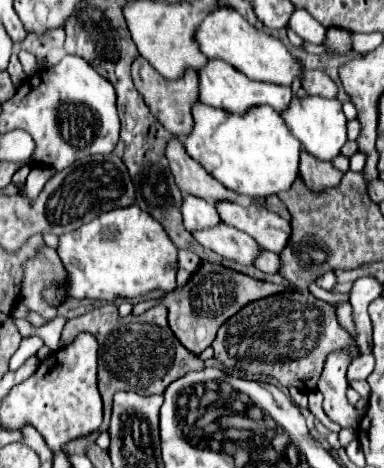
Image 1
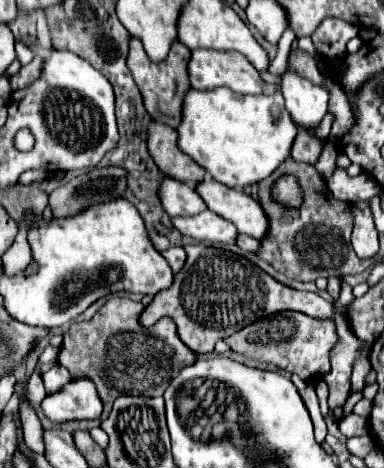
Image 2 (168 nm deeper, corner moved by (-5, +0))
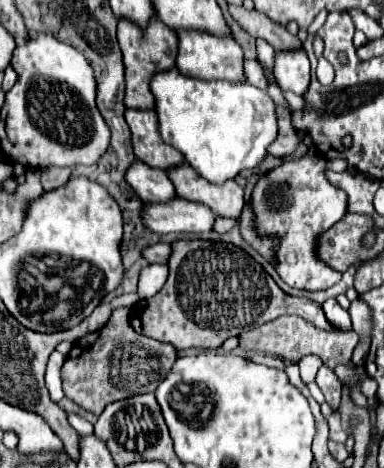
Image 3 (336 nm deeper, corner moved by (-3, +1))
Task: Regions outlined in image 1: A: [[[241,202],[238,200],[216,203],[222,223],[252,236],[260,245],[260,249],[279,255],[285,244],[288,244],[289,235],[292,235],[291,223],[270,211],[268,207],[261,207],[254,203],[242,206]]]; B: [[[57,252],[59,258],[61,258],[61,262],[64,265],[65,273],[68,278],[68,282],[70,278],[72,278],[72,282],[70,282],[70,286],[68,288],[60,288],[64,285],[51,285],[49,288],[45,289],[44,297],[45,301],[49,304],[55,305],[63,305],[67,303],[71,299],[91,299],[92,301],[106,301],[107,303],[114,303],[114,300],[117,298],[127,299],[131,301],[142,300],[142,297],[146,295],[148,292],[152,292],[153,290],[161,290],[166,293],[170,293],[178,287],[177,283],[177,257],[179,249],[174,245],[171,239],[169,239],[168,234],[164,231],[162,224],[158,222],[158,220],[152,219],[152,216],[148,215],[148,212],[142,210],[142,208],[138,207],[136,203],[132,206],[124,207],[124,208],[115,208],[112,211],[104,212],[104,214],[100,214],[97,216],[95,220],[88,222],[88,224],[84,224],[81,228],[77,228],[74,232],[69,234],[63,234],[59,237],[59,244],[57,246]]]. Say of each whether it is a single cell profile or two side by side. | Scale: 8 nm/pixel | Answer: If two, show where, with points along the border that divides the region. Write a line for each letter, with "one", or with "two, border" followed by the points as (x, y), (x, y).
A: one
B: one

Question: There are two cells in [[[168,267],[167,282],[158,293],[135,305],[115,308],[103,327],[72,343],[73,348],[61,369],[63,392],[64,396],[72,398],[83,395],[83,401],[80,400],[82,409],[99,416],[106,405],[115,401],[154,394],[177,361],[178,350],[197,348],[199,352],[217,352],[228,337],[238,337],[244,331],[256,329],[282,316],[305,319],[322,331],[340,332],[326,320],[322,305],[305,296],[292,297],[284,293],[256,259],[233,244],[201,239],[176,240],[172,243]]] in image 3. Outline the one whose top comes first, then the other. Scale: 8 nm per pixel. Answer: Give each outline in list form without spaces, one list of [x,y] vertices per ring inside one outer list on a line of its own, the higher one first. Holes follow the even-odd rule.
[[[201,239],[176,240],[172,243],[168,267],[168,279],[163,288],[151,298],[130,306],[130,322],[136,333],[172,343],[177,350],[197,348],[199,352],[217,352],[228,337],[238,337],[244,331],[256,329],[282,316],[305,319],[322,331],[340,332],[326,320],[322,305],[305,296],[292,297],[284,293],[256,259],[233,244]]]
[[[130,306],[115,308],[103,327],[88,333],[72,344],[73,348],[67,354],[61,369],[64,396],[77,398],[75,395],[83,395],[83,401],[80,400],[82,409],[86,409],[96,416],[103,413],[106,405],[115,401],[146,393],[154,394],[179,357],[178,350],[172,343],[159,341],[134,331],[130,322]]]

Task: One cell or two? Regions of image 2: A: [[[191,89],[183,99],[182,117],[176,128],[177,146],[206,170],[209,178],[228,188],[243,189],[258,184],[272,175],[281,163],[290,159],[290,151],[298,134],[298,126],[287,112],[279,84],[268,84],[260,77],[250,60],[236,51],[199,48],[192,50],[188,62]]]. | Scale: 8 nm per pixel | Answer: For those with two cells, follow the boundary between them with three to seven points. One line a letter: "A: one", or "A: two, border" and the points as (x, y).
A: two, border (278, 87), (272, 94), (236, 93), (226, 86), (207, 90), (191, 88)

